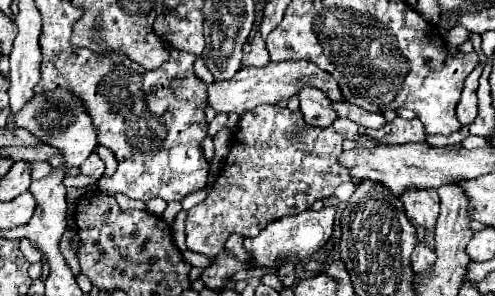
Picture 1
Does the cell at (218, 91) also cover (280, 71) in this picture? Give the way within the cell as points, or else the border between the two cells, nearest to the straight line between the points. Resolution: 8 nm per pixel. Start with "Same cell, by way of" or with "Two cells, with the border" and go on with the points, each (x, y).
Same cell, by way of (241, 96), (269, 86)

